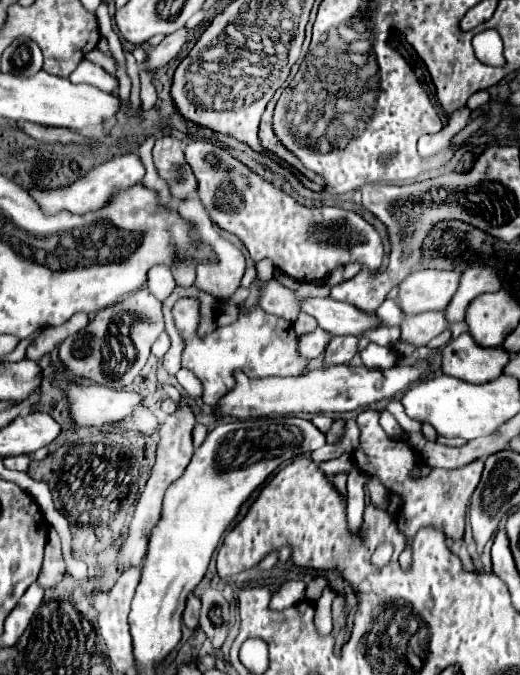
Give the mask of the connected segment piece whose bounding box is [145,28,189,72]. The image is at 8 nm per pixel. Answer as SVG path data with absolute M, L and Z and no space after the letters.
M181 28L179 32L165 36L165 40L163 40L161 44L157 44L155 48L149 48L149 50L147 50L145 68L147 68L149 72L153 72L153 70L165 66L169 60L177 58L181 46L187 42L187 36L189 36L189 30L187 30L187 28Z

